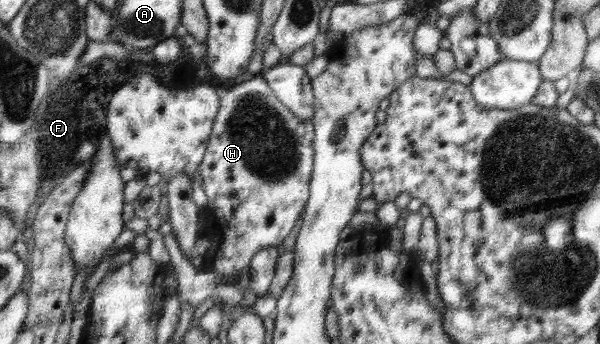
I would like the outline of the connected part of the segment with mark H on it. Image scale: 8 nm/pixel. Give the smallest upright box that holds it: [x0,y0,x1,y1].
[199,75,314,281]

